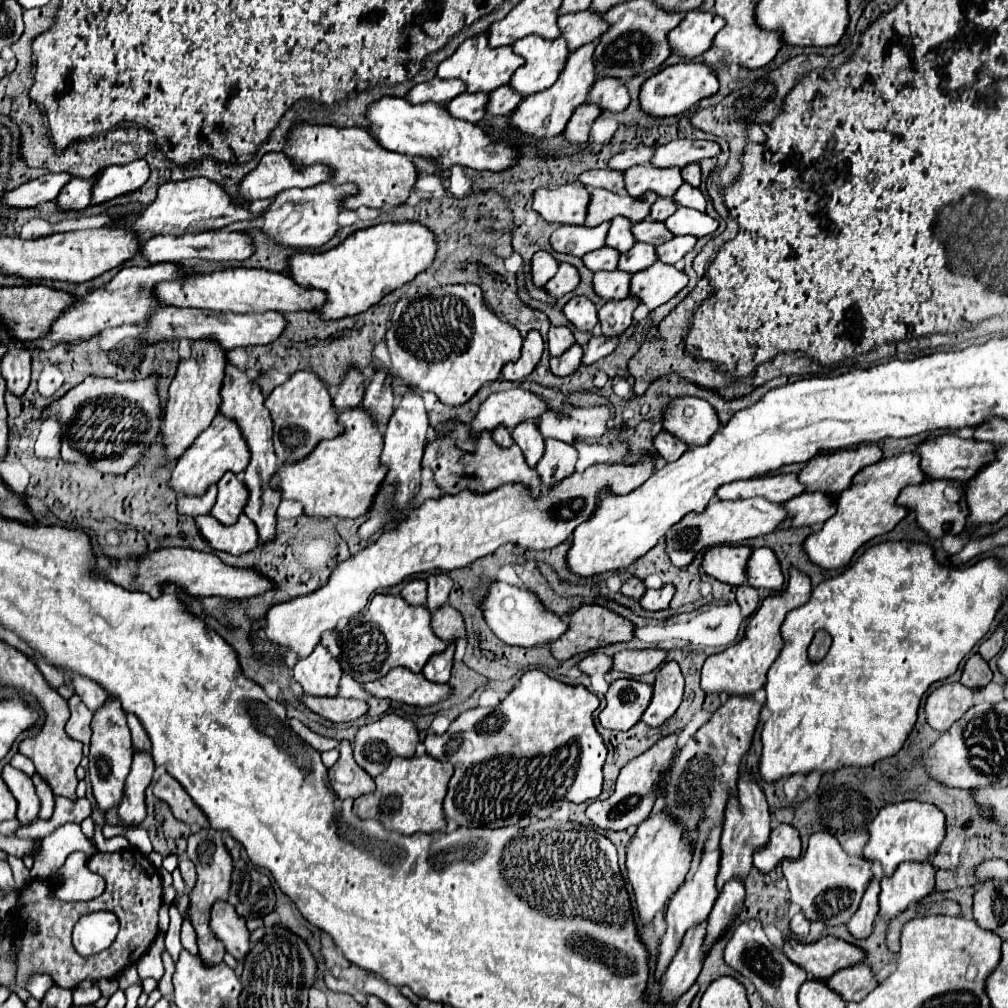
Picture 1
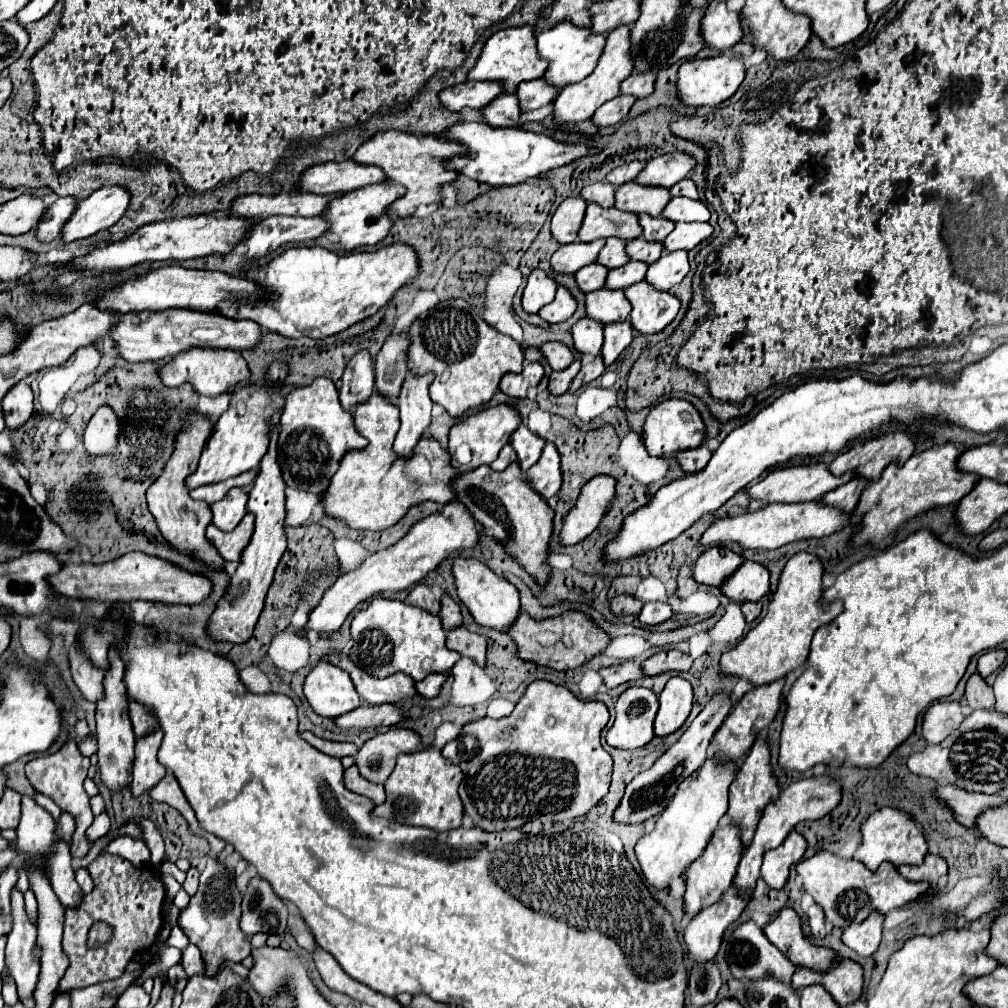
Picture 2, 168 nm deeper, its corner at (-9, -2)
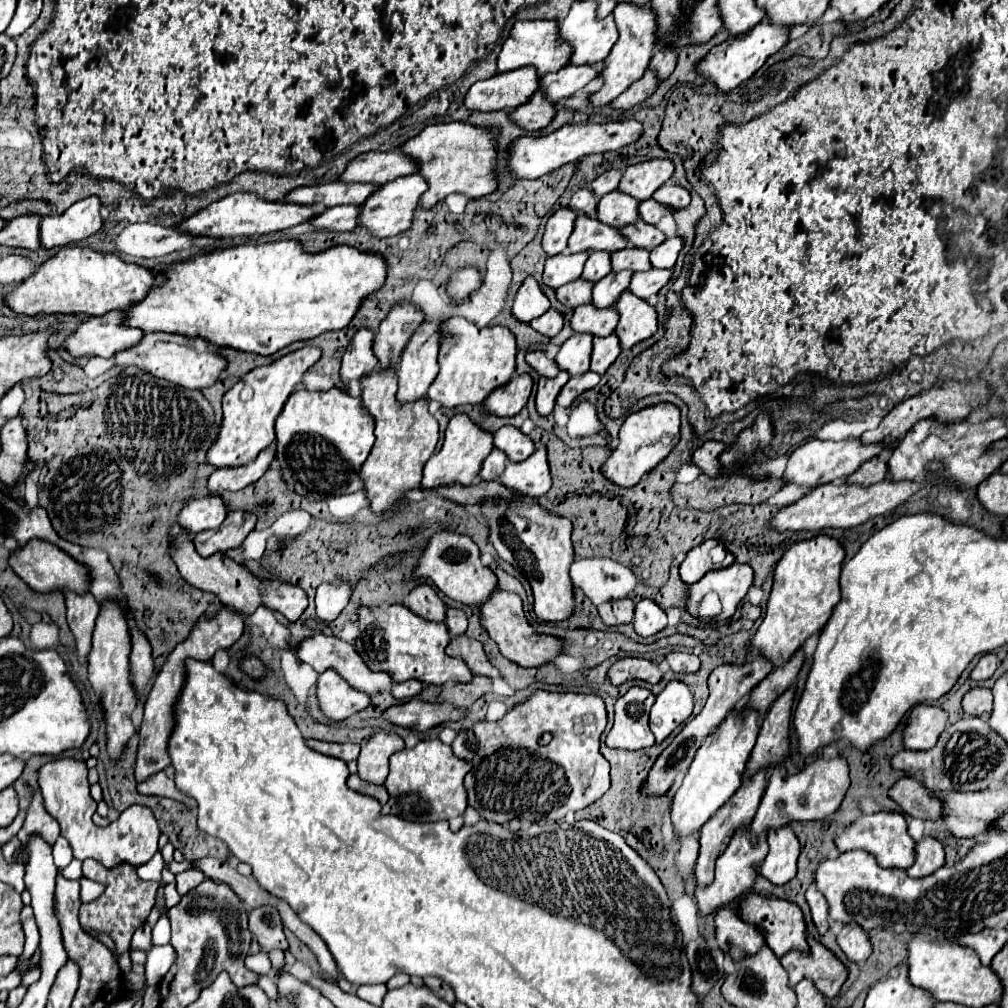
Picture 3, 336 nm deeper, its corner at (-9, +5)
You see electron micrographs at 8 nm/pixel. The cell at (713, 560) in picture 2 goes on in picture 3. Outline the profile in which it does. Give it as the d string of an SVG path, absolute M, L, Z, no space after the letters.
M709 539L709 541L705 541L703 545L697 545L695 549L691 549L691 551L687 553L687 559L681 563L681 569L679 569L679 575L681 575L681 579L683 579L685 583L693 585L693 583L699 581L707 571L711 571L711 569L721 569L721 567L729 567L729 565L735 561L735 557L733 557L731 553L727 553L727 557L725 557L723 563L713 563L709 551L711 551L715 545L723 545L723 543L717 541L717 539Z

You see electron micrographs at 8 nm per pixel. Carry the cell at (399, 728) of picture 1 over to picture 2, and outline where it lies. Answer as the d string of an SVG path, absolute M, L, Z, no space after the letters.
M389 728L387 732L377 734L359 748L357 754L359 774L373 784L385 784L385 780L395 768L397 754L415 752L419 744L421 744L419 736L413 730Z

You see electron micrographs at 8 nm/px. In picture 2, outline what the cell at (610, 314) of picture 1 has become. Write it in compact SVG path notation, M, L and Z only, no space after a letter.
M629 322L609 324L605 328L605 342L601 348L601 358L603 358L605 366L613 364L619 358L619 354L631 344L631 340L633 340L633 332L631 332Z

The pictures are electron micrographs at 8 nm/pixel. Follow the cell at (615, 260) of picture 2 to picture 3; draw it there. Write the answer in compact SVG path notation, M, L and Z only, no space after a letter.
M593 251L585 263L581 277L589 279L589 281L599 281L607 273L611 273L611 255L603 253L603 251Z

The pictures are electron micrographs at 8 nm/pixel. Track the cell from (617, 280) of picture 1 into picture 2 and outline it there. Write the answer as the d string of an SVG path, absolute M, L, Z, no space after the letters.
M601 288L599 292L591 292L585 296L585 310L587 318L607 326L621 320L625 322L629 318L631 304L627 304L623 292L607 292L607 288Z

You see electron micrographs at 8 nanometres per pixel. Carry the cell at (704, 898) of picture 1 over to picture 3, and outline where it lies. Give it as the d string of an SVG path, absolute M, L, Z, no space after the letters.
M765 771L753 775L751 779L743 781L743 785L735 791L735 795L719 809L719 813L715 813L703 827L701 827L701 849L699 849L699 859L697 859L697 865L695 865L695 879L697 879L697 885L699 887L707 887L711 885L713 881L713 875L715 875L715 861L717 857L727 849L731 837L735 835L737 829L741 827L747 827L753 817L755 817L755 811L759 807L759 801L761 801L761 795L765 791L765 785L767 785L767 777L765 777Z

